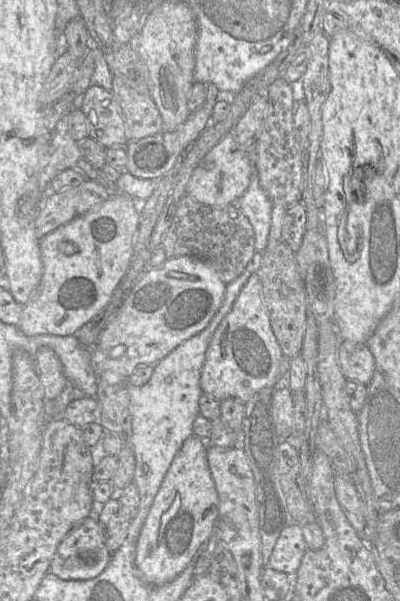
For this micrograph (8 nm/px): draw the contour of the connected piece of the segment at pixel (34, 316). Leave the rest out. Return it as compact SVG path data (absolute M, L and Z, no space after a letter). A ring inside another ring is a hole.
M123 193L111 195L90 212L76 217L42 238L40 241L43 265L41 281L23 306L18 324L25 335L76 335L79 329L110 301L113 292L128 270L133 255L133 237L138 228L141 210L145 206L141 200L133 199ZM63 241L73 242L77 248L76 252L66 255L62 250L60 251Z

